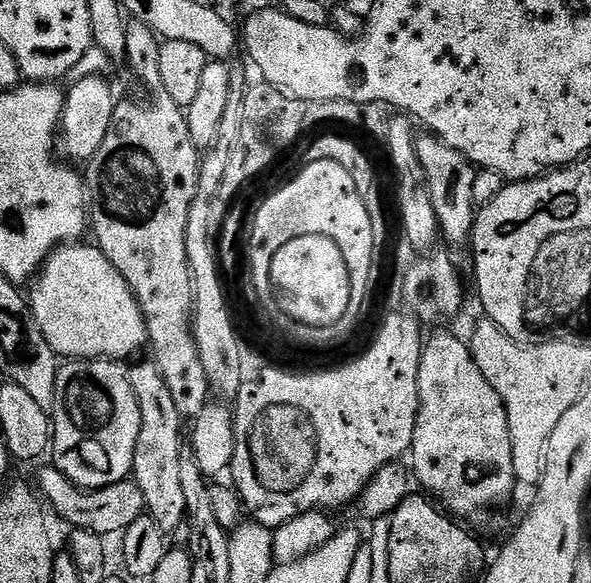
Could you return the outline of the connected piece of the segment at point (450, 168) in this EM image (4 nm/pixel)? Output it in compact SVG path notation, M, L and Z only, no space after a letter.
M425 138L417 140L418 157L426 174L426 185L430 190L432 205L436 209L441 238L446 238L451 243L449 244L451 248L458 247L461 243L469 244L474 233L476 218L476 208L472 201L472 181L476 168L470 160L465 159L456 149L446 146L441 139Z

